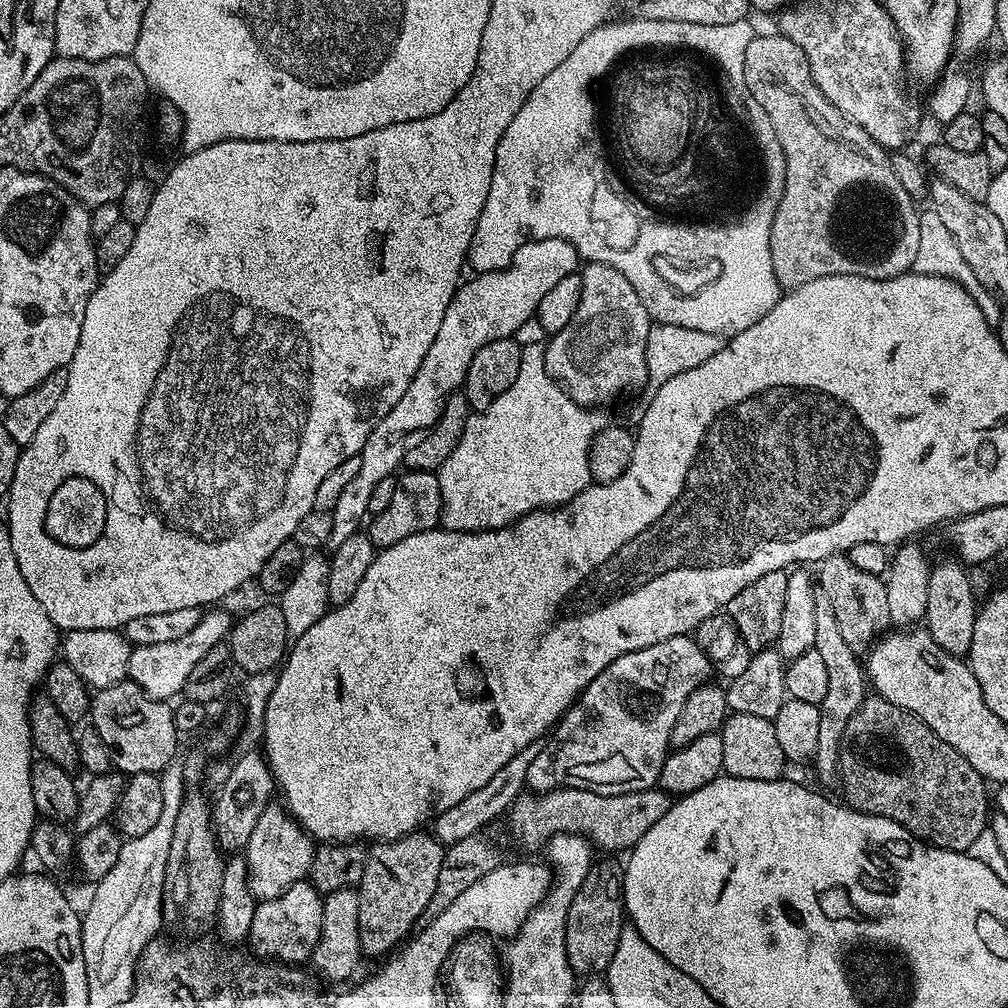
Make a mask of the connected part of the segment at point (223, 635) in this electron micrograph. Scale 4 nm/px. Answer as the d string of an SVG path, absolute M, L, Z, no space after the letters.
M216 606L205 611L198 626L174 642L161 642L155 646L135 646L128 663L128 679L133 680L147 696L155 700L171 701L171 696L179 697L186 686L186 678L194 670L194 665L212 649L225 643L232 631L234 616L223 612L223 607Z

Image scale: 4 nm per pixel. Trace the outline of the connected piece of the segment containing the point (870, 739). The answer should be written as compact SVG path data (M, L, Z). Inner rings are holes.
M869 695L862 706L858 706L854 718L846 722L838 766L838 788L844 791L843 803L847 807L855 812L890 818L911 836L916 836L925 844L933 844L935 848L967 852L989 823L990 788L978 770L974 770L974 766L970 766L970 762L966 762L966 758L962 758L962 754L950 746L950 742L942 742L942 738L938 738L938 734L934 734L926 722L902 710L894 702L886 702L881 696Z

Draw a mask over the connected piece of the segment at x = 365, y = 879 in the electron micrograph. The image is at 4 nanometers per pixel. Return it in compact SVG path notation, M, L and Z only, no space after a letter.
M424 830L400 836L397 840L381 840L368 848L366 870L362 870L358 885L358 938L365 957L387 957L409 939L410 933L421 923L426 906L430 906L445 851L445 845L435 835L428 833L427 836Z

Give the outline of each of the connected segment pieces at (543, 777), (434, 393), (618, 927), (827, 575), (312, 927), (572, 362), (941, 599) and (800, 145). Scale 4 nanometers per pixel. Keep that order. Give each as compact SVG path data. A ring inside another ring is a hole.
M691 635L666 638L666 642L654 642L654 646L646 646L642 650L622 654L622 658L614 658L614 662L610 662L610 666L606 666L606 670L602 670L602 674L598 674L598 678L594 678L594 682L590 682L590 686L586 686L576 697L576 703L560 717L550 735L540 744L538 758L534 758L534 762L530 762L530 770L526 770L527 787L533 793L553 792L555 788L570 788L573 787L574 782L583 782L588 786L599 786L601 789L616 792L637 792L657 787L660 783L664 759L670 751L670 730L674 730L674 722L678 722L678 714L682 714L682 706L686 706L686 698L690 698L690 694L694 694L694 690L705 683L713 672L712 661Z
M542 238L518 246L512 263L505 268L473 275L473 280L465 279L461 283L450 306L446 306L446 318L442 318L442 326L438 326L438 335L430 345L426 358L422 358L422 366L418 366L414 382L406 386L406 394L398 398L390 414L386 414L386 418L374 426L370 438L366 438L360 451L358 474L342 489L338 502L334 502L327 542L329 549L342 546L346 538L361 531L369 515L370 494L374 486L401 467L404 449L408 447L410 438L434 426L442 414L448 395L463 385L478 350L495 339L515 337L518 326L527 324L535 317L538 302L542 302L543 296L561 278L566 278L566 274L577 272L581 264L578 250L570 242L562 238Z
M616 858L597 859L586 874L566 914L566 958L580 978L607 973L610 958L618 950L618 938L626 927L624 910L624 864Z
M844 554L826 557L819 561L818 568L819 591L830 598L830 607L834 609L838 627L847 645L855 650L864 650L877 637L889 631L892 624L890 605L886 603L886 586L881 577L866 574L866 570L858 570L858 566L854 566L854 562L850 562Z
M307 879L294 882L294 886L290 886L290 890L282 890L278 898L257 903L247 943L252 943L252 948L256 951L253 953L257 957L289 966L303 965L311 961L312 952L318 946L318 938L322 934L323 905L324 896Z
M588 262L580 277L582 302L578 302L578 310L574 310L566 330L547 341L545 366L574 402L605 406L618 399L624 388L636 388L647 381L647 334L653 321L634 286L614 266Z
M956 558L931 565L928 574L930 591L926 597L926 614L923 619L930 638L934 638L934 642L938 642L942 650L961 658L967 657L970 650L978 611L978 596L976 600L975 594L972 593L972 580L967 571L969 572L969 569Z
M773 34L773 36L753 35L750 46L746 46L744 69L746 70L746 78L744 79L746 86L750 90L750 94L754 98L758 98L758 106L762 106L762 110L766 110L766 114L774 126L776 140L782 142L782 150L784 151L782 157L784 184L782 183L780 203L776 206L776 213L772 219L772 229L770 230L770 254L772 255L772 265L774 266L777 282L781 286L794 289L806 282L814 282L814 278L826 278L834 274L850 274L851 276L865 276L875 280L885 280L886 278L901 276L904 272L913 271L912 268L918 253L920 212L918 208L915 208L917 205L914 203L912 196L903 189L902 182L899 181L896 166L889 149L882 147L878 142L874 142L874 138L870 138L870 134L866 134L866 130L862 130L847 116L842 115L824 97L822 90L818 90L818 86L810 74L806 54L794 42L790 42L790 38L779 34ZM848 188L853 188L854 191L861 192L864 196L870 195L871 192L877 192L880 195L880 200L844 200Z

